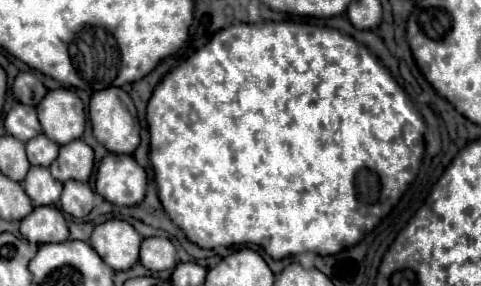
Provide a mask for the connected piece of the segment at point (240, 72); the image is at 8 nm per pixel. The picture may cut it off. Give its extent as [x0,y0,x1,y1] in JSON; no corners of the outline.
[147,22,426,268]

